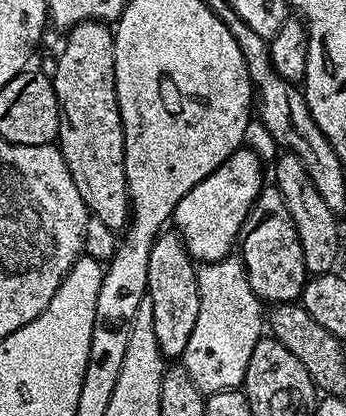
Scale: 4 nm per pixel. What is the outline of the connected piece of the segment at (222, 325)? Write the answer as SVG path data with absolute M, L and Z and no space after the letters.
M230 255L222 261L211 261L202 264L197 270L199 283L199 319L195 319L195 331L191 331L191 339L187 342L187 351L183 364L187 375L199 387L203 394L218 393L224 389L237 389L245 384L247 362L251 360L251 351L255 351L255 343L261 340L267 321L263 316L263 302L251 291L251 283L247 279L247 271L240 256Z

